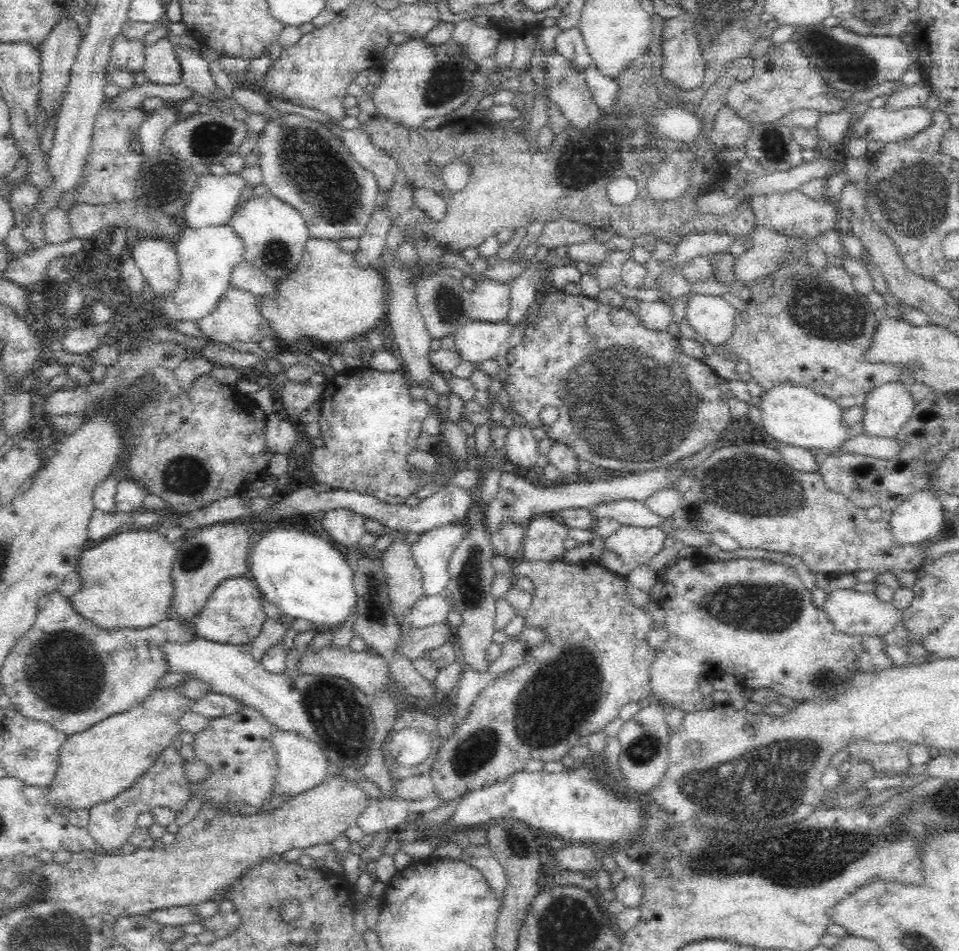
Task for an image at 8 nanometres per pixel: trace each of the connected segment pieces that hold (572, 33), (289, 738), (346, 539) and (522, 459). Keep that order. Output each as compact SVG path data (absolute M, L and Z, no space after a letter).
M578 26L567 28L560 32L554 40L556 53L566 57L580 71L586 70L593 63L589 49Z
M286 729L273 730L270 736L271 746L275 751L277 771L275 782L286 797L296 796L301 792L314 788L320 784L328 773L328 759L326 753L322 751L321 745L308 739L302 733L286 731Z
M350 509L325 511L322 524L336 543L346 547L356 545L365 532L364 518Z
M513 425L508 428L504 446L505 457L519 467L533 470L534 466L548 463L546 456L541 456L541 452L538 451L538 444L530 427Z

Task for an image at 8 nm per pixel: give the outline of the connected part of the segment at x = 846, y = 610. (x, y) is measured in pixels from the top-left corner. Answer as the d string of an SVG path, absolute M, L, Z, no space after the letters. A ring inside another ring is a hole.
M842 588L835 589L827 595L822 609L830 620L832 627L842 634L880 637L892 632L892 628L900 622L902 611L896 604L882 602L870 592Z

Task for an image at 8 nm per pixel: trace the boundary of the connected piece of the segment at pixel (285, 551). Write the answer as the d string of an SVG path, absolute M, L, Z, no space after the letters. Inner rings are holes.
M280 527L263 534L260 540L256 542L253 550L250 552L250 573L248 575L255 583L257 589L261 592L261 594L263 594L264 598L266 598L266 600L268 600L271 604L277 606L280 609L280 612L283 613L289 620L296 621L297 619L302 619L303 621L308 621L308 623L312 622L314 624L319 624L322 629L337 629L355 614L354 610L357 605L357 588L354 587L354 573L351 566L333 547L330 541L327 541L316 534L311 534L308 531L300 531L294 528L285 529Z

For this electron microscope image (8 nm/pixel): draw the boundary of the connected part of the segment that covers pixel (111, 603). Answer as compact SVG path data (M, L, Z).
M135 529L106 537L100 544L82 551L76 571L81 578L80 588L67 599L82 619L98 628L112 631L120 628L143 629L154 626L167 617L175 617L173 610L174 579L172 576L173 558L177 547L172 545L156 529Z

